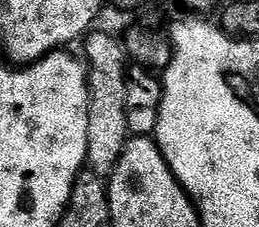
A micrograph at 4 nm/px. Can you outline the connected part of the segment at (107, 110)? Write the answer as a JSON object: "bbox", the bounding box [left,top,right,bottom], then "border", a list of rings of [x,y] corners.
{"bbox":[85,34,129,176],"border":[[[111,34],[86,35],[87,58],[85,65],[91,83],[91,112],[89,114],[89,144],[86,165],[100,176],[110,176],[117,168],[123,149],[129,141],[125,96],[129,77],[129,55],[127,47]]]}

